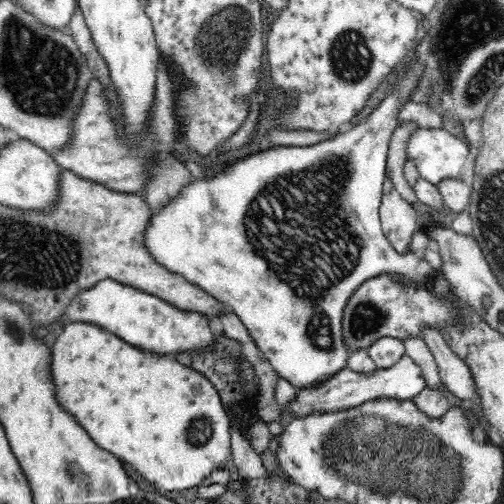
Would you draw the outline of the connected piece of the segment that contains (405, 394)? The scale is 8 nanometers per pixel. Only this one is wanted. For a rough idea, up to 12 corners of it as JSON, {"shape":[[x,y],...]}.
{"shape":[[404,355],[373,372],[344,369],[325,385],[300,391],[285,411],[342,411],[369,400],[412,401],[427,387]]}

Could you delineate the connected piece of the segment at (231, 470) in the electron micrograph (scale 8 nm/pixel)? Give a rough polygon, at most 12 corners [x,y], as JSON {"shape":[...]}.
{"shape":[[69,324],[60,402],[160,490],[240,476],[216,385]]}

